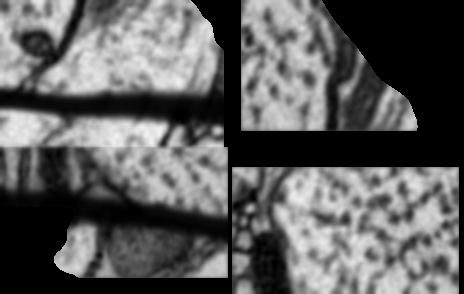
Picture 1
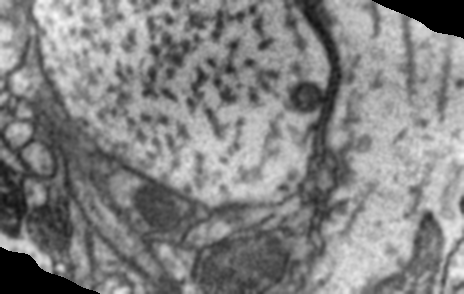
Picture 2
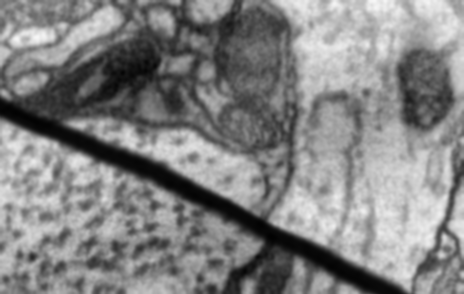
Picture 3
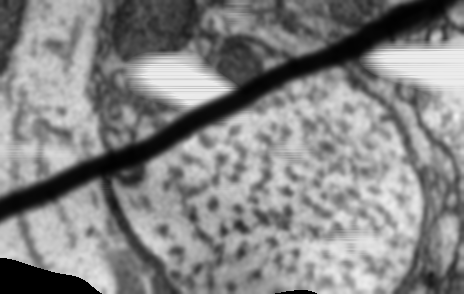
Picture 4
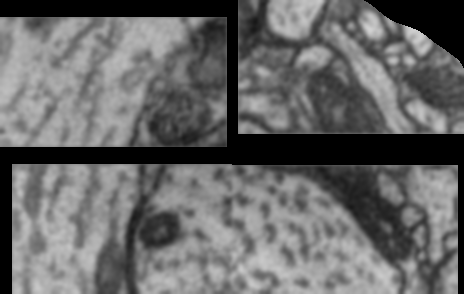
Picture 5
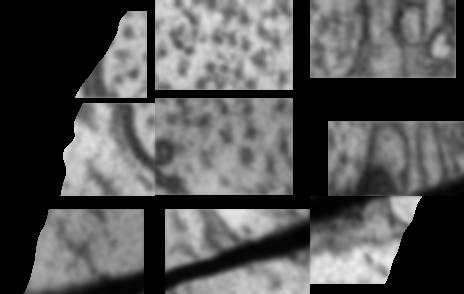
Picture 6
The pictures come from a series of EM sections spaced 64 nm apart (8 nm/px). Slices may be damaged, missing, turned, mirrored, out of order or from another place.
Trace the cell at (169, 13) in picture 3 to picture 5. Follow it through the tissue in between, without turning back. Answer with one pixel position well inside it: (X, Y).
(310, 59)

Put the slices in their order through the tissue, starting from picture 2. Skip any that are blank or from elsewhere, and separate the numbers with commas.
2, 6, 4, 1, 3, 5

